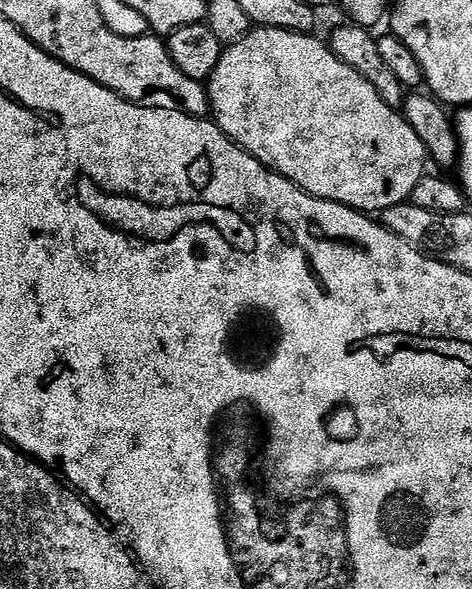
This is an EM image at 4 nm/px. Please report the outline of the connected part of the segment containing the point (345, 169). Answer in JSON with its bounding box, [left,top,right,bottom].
[208,26,428,216]

